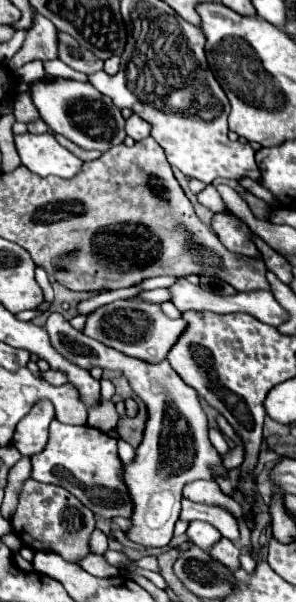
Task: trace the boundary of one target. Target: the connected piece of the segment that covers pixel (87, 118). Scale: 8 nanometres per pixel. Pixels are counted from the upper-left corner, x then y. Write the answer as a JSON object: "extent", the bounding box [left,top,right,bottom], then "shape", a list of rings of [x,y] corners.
{"extent":[30,79,126,151],"shape":[[[40,79],[32,83],[30,97],[50,131],[64,135],[82,149],[106,151],[114,145],[120,145],[126,137],[124,117],[120,115],[120,109],[112,103],[110,97],[104,97],[90,83],[70,79]]]}

